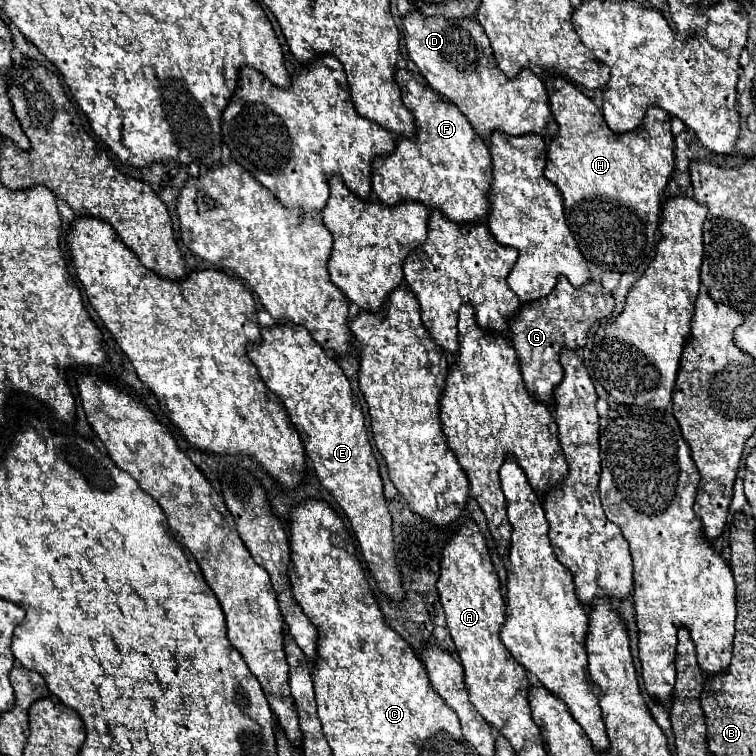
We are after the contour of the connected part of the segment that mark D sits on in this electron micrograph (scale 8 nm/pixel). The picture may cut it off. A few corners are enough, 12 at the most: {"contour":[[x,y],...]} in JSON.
{"contour":[[402,16],[408,56],[478,136],[558,124],[528,68],[508,78],[474,18]]}

